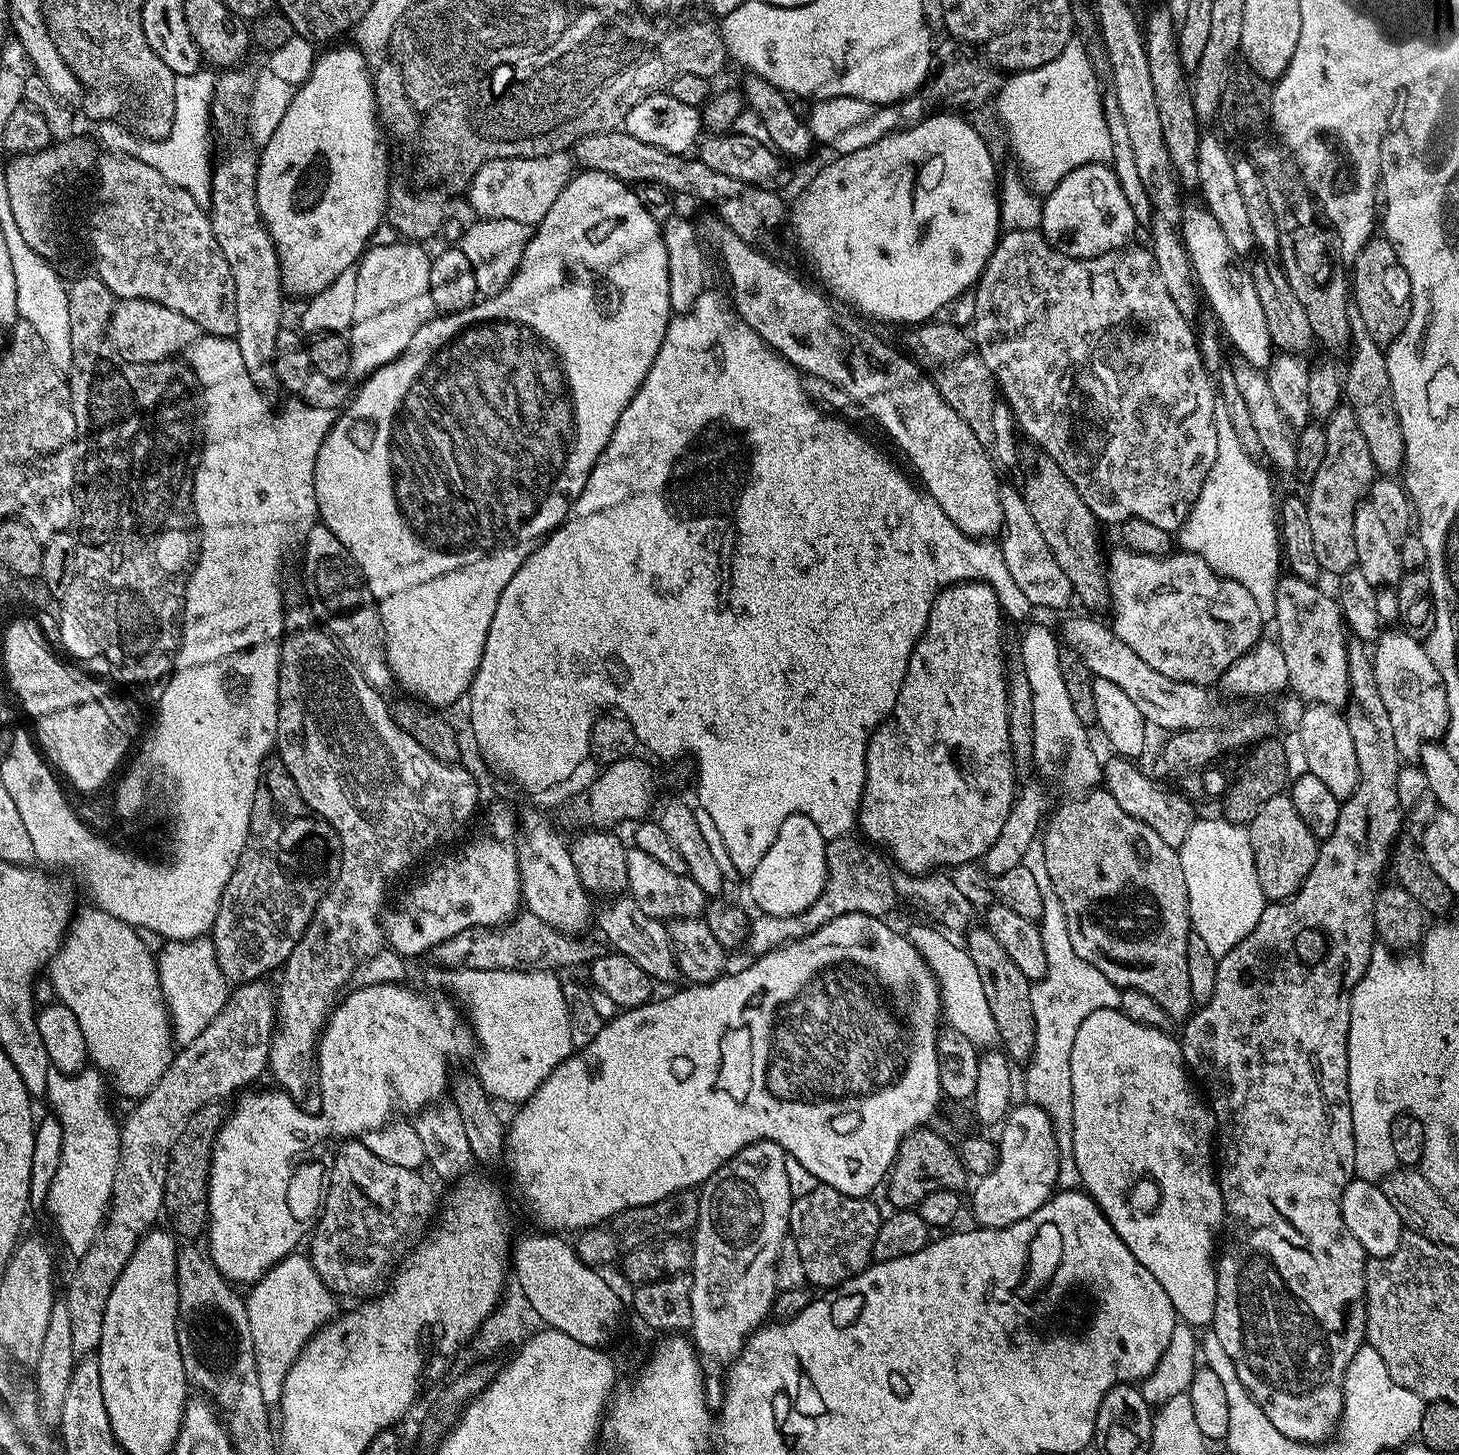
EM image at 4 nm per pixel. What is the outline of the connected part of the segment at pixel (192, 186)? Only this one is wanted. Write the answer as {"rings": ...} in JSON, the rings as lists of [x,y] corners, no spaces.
{"rings":[[[201,70],[194,74],[176,77],[176,113],[172,129],[168,132],[168,137],[164,140],[141,140],[135,132],[125,130],[116,122],[100,122],[95,125],[96,132],[100,135],[100,140],[105,144],[105,149],[113,153],[123,153],[125,156],[137,156],[146,166],[154,166],[162,178],[166,178],[174,186],[184,188],[201,206],[207,205],[212,199],[212,170],[214,160],[208,157],[208,128],[210,132],[210,113],[212,110],[212,101],[216,94],[215,75],[211,76],[207,70]]]}

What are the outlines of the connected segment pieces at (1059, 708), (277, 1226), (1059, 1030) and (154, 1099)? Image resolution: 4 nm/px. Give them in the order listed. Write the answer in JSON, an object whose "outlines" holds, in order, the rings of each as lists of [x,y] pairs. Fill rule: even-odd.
{"outlines":[[[[1032,622],[1027,625],[1024,637],[1020,640],[1020,656],[1018,662],[1026,670],[1026,678],[1030,678],[1030,690],[1034,694],[1034,750],[1033,757],[1040,760],[1056,760],[1068,748],[1068,757],[1064,760],[1064,769],[1060,772],[1060,780],[1068,788],[1073,788],[1073,793],[1080,794],[1085,790],[1092,790],[1101,783],[1102,764],[1096,761],[1092,748],[1088,745],[1088,736],[1085,725],[1082,724],[1076,714],[1074,706],[1070,703],[1070,694],[1066,691],[1066,681],[1062,679],[1062,669],[1058,666],[1058,654],[1062,647],[1061,641],[1044,624]]],[[[272,1088],[265,1092],[248,1090],[241,1095],[245,1096],[237,1102],[236,1109],[227,1113],[212,1151],[206,1251],[225,1280],[237,1285],[255,1284],[272,1267],[301,1247],[300,1239],[304,1235],[305,1239],[313,1231],[322,1211],[334,1159],[334,1144],[331,1144],[333,1141],[323,1116],[315,1111],[303,1112],[296,1105],[299,1104],[297,1097]]],[[[1039,843],[1030,846],[1024,855],[1022,865],[1030,874],[1034,874],[1034,882],[1038,882],[1038,891],[1042,894],[1043,914],[1039,921],[1040,937],[1043,950],[1046,953],[1047,972],[1040,981],[1032,984],[1030,992],[1031,1013],[1035,1024],[1035,1046],[1032,1059],[1029,1061],[1024,1084],[1025,1101],[1038,1105],[1051,1120],[1052,1129],[1055,1132],[1055,1142],[1058,1144],[1058,1178],[1056,1185],[1061,1191],[1069,1191],[1079,1187],[1080,1175],[1078,1166],[1074,1160],[1074,1120],[1073,1120],[1073,1094],[1070,1086],[1070,1050],[1074,1048],[1075,1035],[1086,1020],[1095,1010],[1119,1009],[1121,1004],[1121,989],[1112,984],[1097,967],[1092,966],[1085,959],[1078,958],[1070,941],[1069,927],[1066,924],[1065,911],[1062,910],[1061,899],[1052,889],[1050,874],[1046,874],[1046,854]]],[[[267,979],[250,980],[231,989],[228,1001],[222,1006],[221,1012],[202,1034],[188,1044],[183,1045],[181,1051],[174,1056],[172,1065],[166,1074],[160,1077],[157,1084],[152,1085],[152,1092],[146,1094],[135,1105],[136,1108],[125,1120],[122,1120],[120,1129],[120,1161],[114,1178],[112,1203],[104,1224],[96,1241],[86,1250],[86,1254],[75,1261],[76,1273],[68,1284],[66,1301],[70,1310],[71,1337],[77,1357],[88,1358],[99,1349],[102,1342],[102,1320],[106,1314],[106,1300],[110,1298],[110,1290],[114,1290],[114,1282],[118,1282],[118,1274],[130,1262],[130,1254],[134,1254],[137,1242],[141,1236],[153,1231],[155,1222],[164,1212],[164,1187],[168,1177],[168,1159],[172,1153],[174,1142],[186,1126],[186,1122],[207,1104],[219,1101],[220,1096],[228,1096],[235,1088],[244,1090],[249,1087],[251,1080],[265,1075],[268,1068],[268,1055],[272,1045],[272,1033],[278,1020],[278,996],[267,984]]]]}

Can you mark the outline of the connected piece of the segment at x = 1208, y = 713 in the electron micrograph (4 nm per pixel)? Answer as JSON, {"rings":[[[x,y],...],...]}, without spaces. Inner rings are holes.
{"rings":[[[1072,616],[1064,624],[1062,632],[1063,647],[1072,648],[1095,678],[1106,678],[1106,682],[1114,682],[1114,686],[1122,686],[1123,692],[1142,710],[1145,721],[1153,729],[1170,728],[1181,730],[1191,728],[1210,728],[1224,716],[1224,708],[1211,696],[1209,689],[1203,684],[1191,684],[1174,678],[1166,678],[1166,674],[1158,674],[1154,666],[1146,666],[1122,638],[1118,638],[1107,623],[1091,620],[1088,616]]]}

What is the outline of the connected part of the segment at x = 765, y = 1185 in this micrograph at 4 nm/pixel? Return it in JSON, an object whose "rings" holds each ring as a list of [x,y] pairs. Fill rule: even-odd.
{"rings":[[[759,1140],[753,1144],[747,1144],[741,1152],[734,1154],[734,1158],[727,1160],[709,1180],[704,1181],[698,1195],[700,1198],[700,1217],[696,1220],[694,1229],[692,1267],[690,1269],[692,1277],[692,1293],[690,1294],[692,1327],[690,1329],[690,1339],[695,1344],[697,1353],[706,1361],[709,1369],[711,1369],[710,1367],[722,1367],[721,1369],[723,1369],[740,1357],[740,1351],[744,1349],[744,1343],[749,1340],[757,1328],[761,1327],[769,1319],[772,1304],[776,1301],[778,1291],[776,1286],[776,1259],[782,1242],[789,1235],[788,1219],[790,1218],[790,1210],[794,1199],[790,1194],[790,1182],[786,1179],[786,1153],[784,1148],[775,1144],[773,1140]]]}

